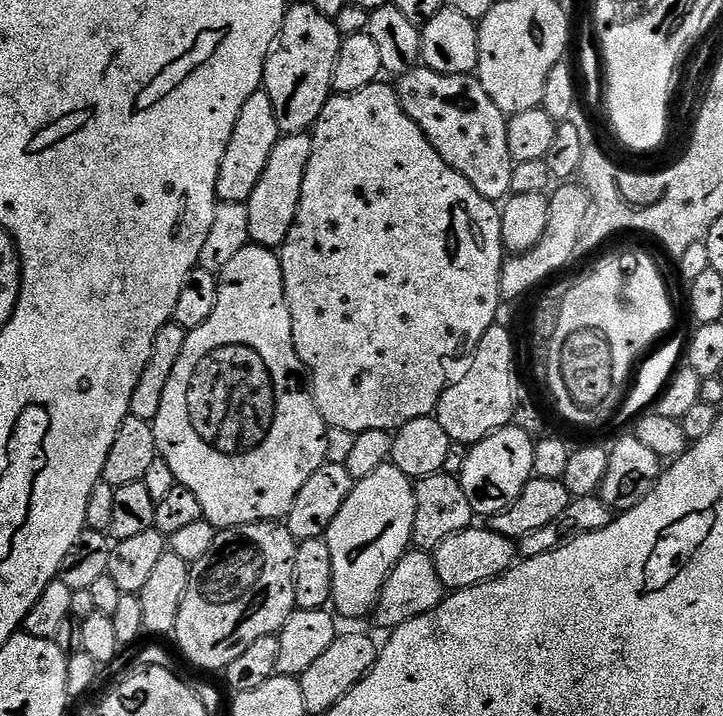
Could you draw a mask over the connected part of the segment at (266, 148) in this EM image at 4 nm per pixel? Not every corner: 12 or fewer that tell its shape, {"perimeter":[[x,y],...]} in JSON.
{"perimeter":[[263,90],[234,122],[219,203],[248,203],[281,135]]}

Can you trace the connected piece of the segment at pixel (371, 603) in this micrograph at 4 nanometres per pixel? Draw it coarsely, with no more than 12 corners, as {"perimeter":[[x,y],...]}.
{"perimeter":[[390,462],[326,537],[331,607],[369,615],[413,547],[416,490]]}

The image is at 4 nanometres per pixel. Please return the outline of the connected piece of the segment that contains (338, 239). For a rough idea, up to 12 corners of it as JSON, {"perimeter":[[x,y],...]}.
{"perimeter":[[391,83],[329,96],[278,249],[328,428],[432,416],[500,208]]}

